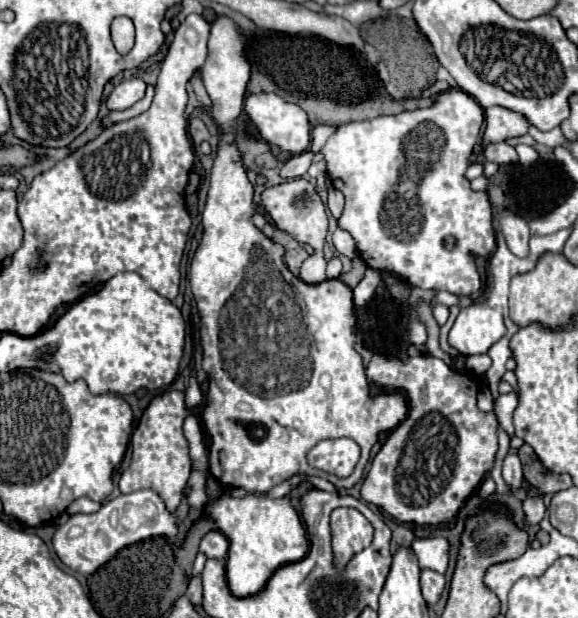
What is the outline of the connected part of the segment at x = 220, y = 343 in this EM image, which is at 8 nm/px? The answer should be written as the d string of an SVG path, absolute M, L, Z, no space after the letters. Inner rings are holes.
M218 16L216 22L212 24L212 32L210 32L208 58L206 58L206 62L204 62L204 66L202 66L202 82L204 82L204 86L206 86L206 92L208 92L210 100L212 100L212 116L214 116L218 128L224 132L224 142L226 142L226 144L220 146L220 150L218 150L218 154L216 154L216 158L214 158L214 168L212 168L212 176L210 176L210 188L208 188L206 206L204 206L204 212L202 212L204 236L202 236L202 242L200 242L200 246L196 248L194 258L192 258L192 264L190 264L190 288L192 288L194 300L196 300L196 306L198 306L198 314L200 314L200 346L202 346L202 356L204 356L204 358L202 358L202 368L204 368L204 372L207 374L209 385L206 402L204 402L204 408L202 408L202 420L204 420L204 426L206 426L208 434L212 436L210 456L208 456L208 470L210 470L210 474L212 474L222 486L232 486L232 488L242 488L242 490L246 490L246 496L242 496L242 498L232 498L232 496L228 496L226 492L222 492L222 494L216 498L216 502L206 504L206 506L202 508L202 516L208 518L210 522L214 522L214 526L216 526L220 532L224 532L224 536L226 536L228 542L230 542L228 560L226 560L226 580L228 580L228 588L230 588L230 592L232 592L234 596L238 596L238 598L258 594L258 592L264 588L264 584L268 582L268 578L270 578L280 566L302 560L302 558L308 554L308 550L310 550L310 540L308 540L306 528L304 528L304 524L300 522L300 514L298 514L296 508L292 506L290 498L288 498L288 496L284 496L284 498L276 498L276 500L268 500L268 498L266 498L266 494L272 490L272 486L276 486L276 484L288 480L288 478L294 476L294 474L320 476L320 478L330 480L330 482L336 484L338 488L352 488L352 486L360 484L362 478L364 478L366 466L368 466L368 462L370 462L372 446L378 442L380 432L392 432L392 430L394 430L394 428L406 418L406 414L408 414L408 402L406 402L406 396L402 396L402 392L398 392L398 390L392 390L392 392L388 392L388 390L380 390L380 392L374 394L372 388L370 388L370 384L368 384L368 380L366 380L366 372L364 372L362 356L360 356L360 354L356 352L356 348L354 348L358 330L356 330L356 314L354 314L352 290L350 290L346 284L342 284L340 280L324 280L324 282L320 282L320 284L316 284L316 286L310 286L310 284L302 282L300 278L296 278L296 276L288 270L288 266L284 264L284 260L282 260L282 258L284 258L284 246L272 242L272 240L270 240L268 236L264 236L262 230L258 230L258 228L254 226L254 222L252 222L252 218L254 218L254 214L256 214L256 210L254 210L254 200L252 200L252 196L254 196L254 188L252 188L252 184L248 182L246 172L244 172L244 168L242 168L240 162L238 162L238 160L240 160L240 152L238 152L238 148L232 146L232 144L228 144L228 142L234 138L234 136L230 134L230 128L234 126L236 118L242 114L242 104L244 104L244 96L246 96L246 84L248 84L248 80L250 80L250 66L248 66L248 60L246 60L246 56L244 56L244 44L246 44L246 40L244 40L244 36L236 30L236 24L234 24L230 18L226 18L226 16ZM238 402L246 402L246 404L250 404L252 410L250 410L250 412L240 412L240 410L236 408ZM252 426L264 426L264 430L266 430L264 438L252 438L252 436L250 436ZM344 436L346 436L346 438L352 438L352 440L358 442L360 448L362 448L360 462L358 462L358 466L356 466L356 470L354 470L352 476L348 476L348 478L342 480L342 478L336 478L336 476L332 476L332 474L328 474L328 472L324 472L324 470L316 470L316 468L312 468L312 466L306 462L306 454L308 454L308 450L314 448L320 440L326 440L326 438L344 438Z

